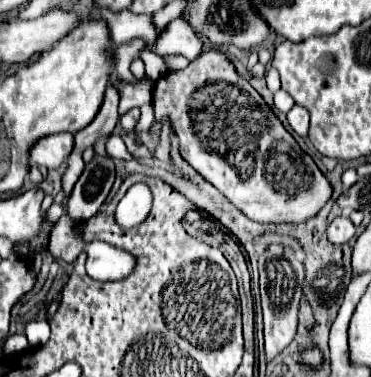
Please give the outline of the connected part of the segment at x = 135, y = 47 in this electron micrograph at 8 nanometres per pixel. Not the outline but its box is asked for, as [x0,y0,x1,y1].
[113,38,145,82]

